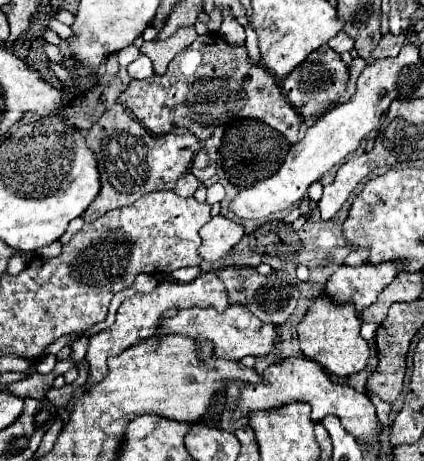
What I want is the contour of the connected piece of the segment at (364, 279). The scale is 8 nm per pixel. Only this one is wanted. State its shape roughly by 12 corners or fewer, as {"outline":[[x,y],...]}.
{"outline":[[391,263],[339,265],[325,295],[357,313],[395,277]]}

